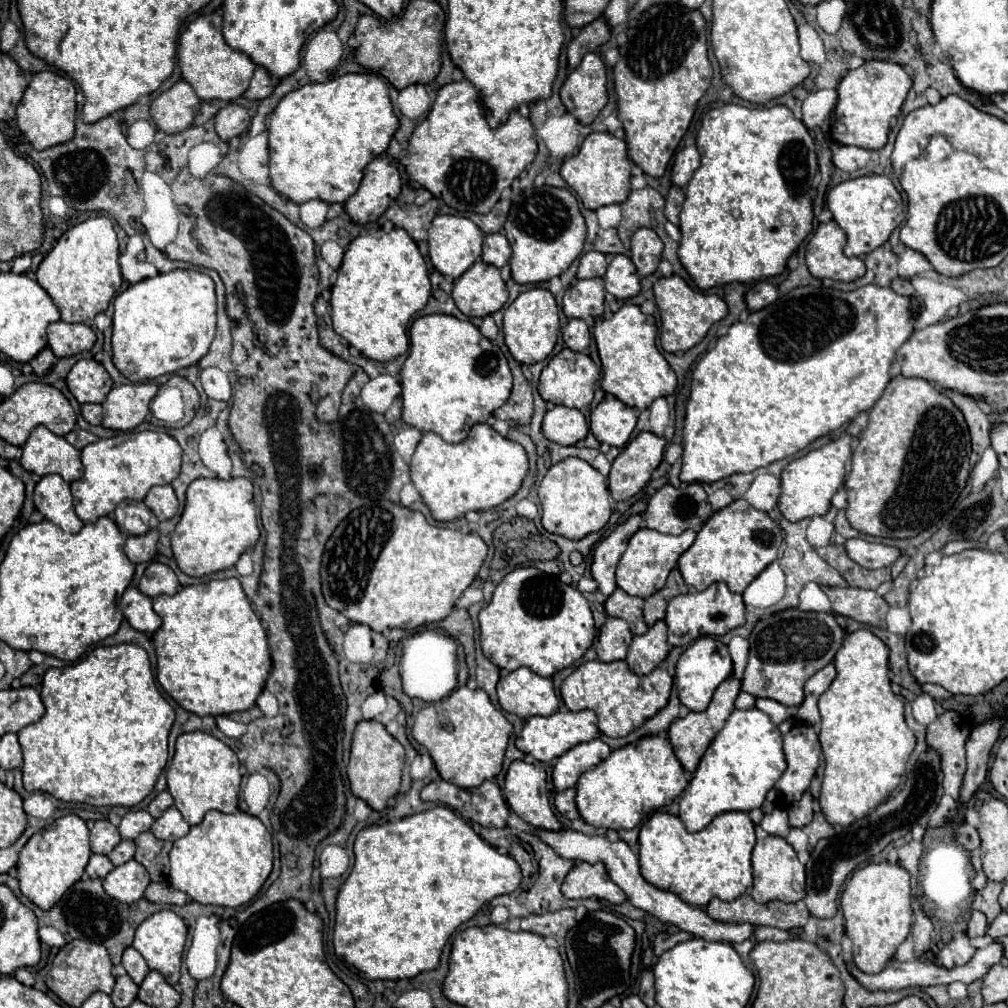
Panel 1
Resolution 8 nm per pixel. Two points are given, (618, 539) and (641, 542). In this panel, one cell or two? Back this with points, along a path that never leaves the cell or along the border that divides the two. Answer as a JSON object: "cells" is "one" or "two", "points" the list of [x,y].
{"cells":"two","points":[[617,588],[615,572],[618,563],[624,551],[626,551],[632,535],[641,528]]}

